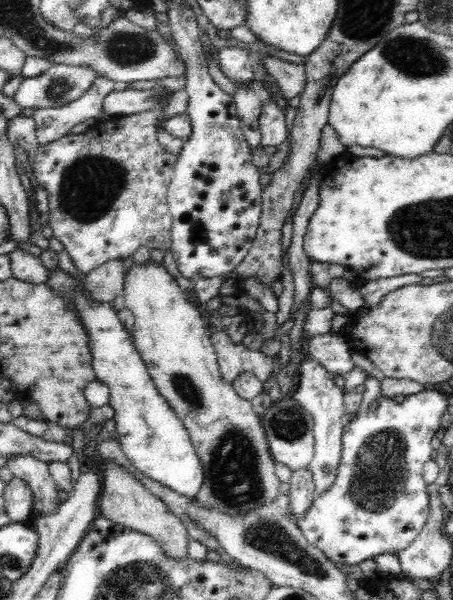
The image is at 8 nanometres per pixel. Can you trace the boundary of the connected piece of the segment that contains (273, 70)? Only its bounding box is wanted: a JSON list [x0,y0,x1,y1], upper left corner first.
[259,54,305,102]

